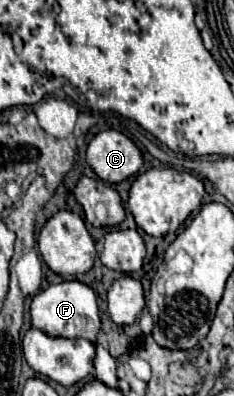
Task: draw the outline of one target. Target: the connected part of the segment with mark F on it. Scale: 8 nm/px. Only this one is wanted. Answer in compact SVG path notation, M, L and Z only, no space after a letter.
M65 280L61 284L53 284L41 294L37 294L31 302L31 322L33 328L45 332L47 336L55 338L85 338L89 342L97 342L97 332L101 326L99 320L99 306L95 292L77 280Z

